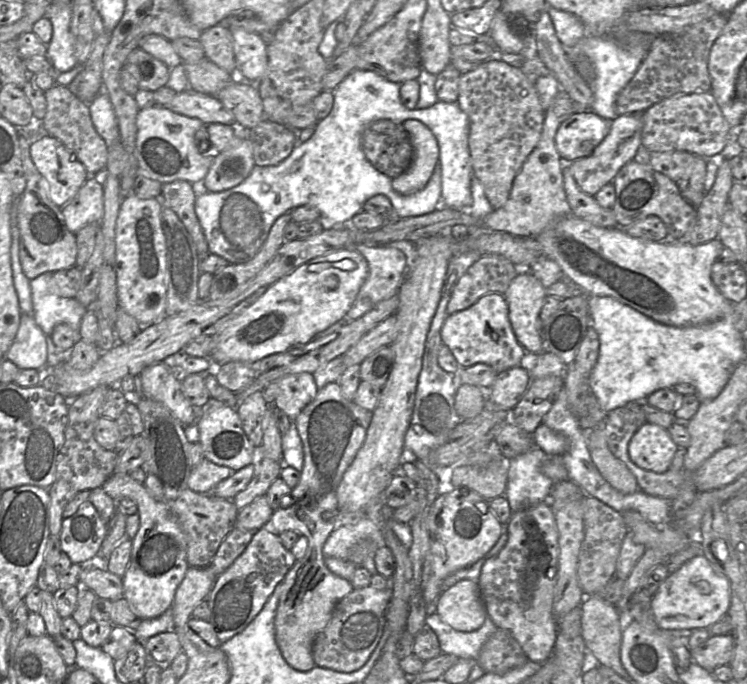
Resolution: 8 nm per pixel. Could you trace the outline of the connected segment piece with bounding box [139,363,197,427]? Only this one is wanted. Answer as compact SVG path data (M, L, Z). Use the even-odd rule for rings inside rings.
M154 363L140 374L143 396L164 404L185 427L197 421L197 409L184 396L181 381L164 363Z

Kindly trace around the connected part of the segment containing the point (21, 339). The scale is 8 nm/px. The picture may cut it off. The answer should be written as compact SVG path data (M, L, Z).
M21 313L20 324L14 341L6 352L6 359L19 369L36 369L47 372L47 343L44 332L33 315Z

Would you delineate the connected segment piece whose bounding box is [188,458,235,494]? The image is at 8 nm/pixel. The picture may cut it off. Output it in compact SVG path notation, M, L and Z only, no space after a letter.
M204 458L200 464L192 468L188 479L188 489L199 494L211 494L218 483L234 472L231 468L217 465Z

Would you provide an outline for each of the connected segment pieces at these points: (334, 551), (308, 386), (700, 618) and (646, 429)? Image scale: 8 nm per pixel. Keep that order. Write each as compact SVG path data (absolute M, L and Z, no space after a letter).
M363 518L354 524L337 526L326 540L323 554L325 557L347 560L350 549L364 539L371 539L379 547L385 546L377 524L369 518Z
M309 372L289 374L277 381L278 395L273 404L282 410L291 421L316 397L318 388Z
M699 554L687 561L679 570L668 575L651 598L651 608L658 627L663 630L708 629L728 613L730 600L731 590L728 579L716 572L711 563Z
M646 422L632 436L628 454L638 467L663 473L670 469L678 448L667 429Z

